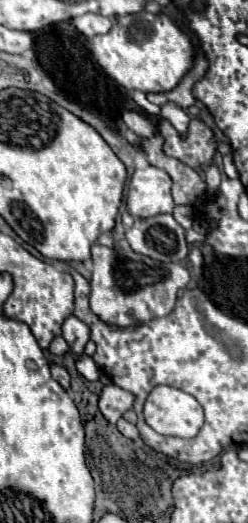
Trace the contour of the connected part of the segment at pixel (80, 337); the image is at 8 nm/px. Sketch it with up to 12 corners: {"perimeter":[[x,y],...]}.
{"perimeter":[[75,315],[63,323],[71,353],[81,355],[89,341],[89,325]]}

